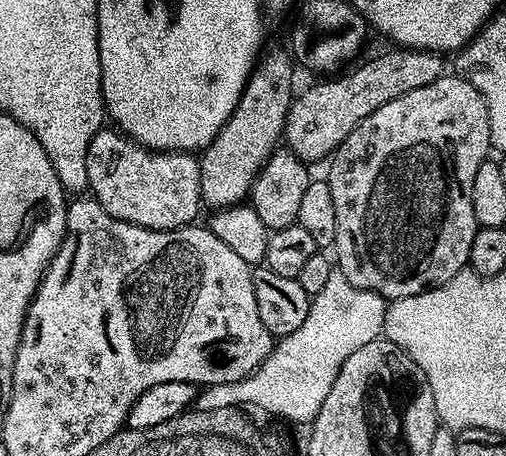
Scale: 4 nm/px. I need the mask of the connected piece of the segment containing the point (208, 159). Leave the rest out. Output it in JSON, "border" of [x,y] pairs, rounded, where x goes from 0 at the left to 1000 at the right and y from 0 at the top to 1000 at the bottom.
{"border":[[[540,105],[522,116],[500,145],[480,206],[449,268],[395,336],[397,434],[415,458],[458,456],[498,423],[504,390],[536,338],[557,314],[563,252],[579,230],[579,149],[583,134],[569,112]]]}

